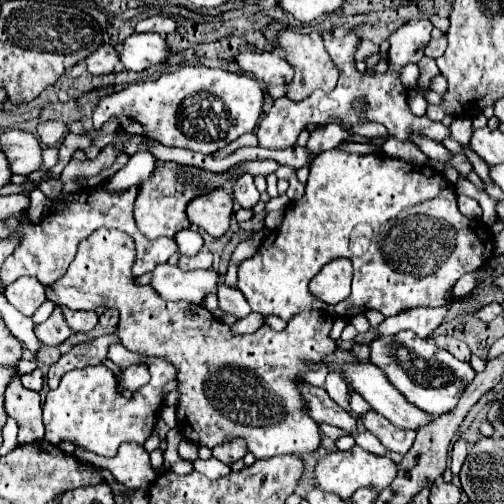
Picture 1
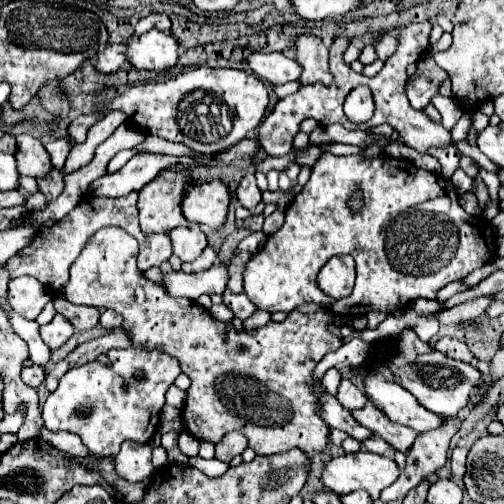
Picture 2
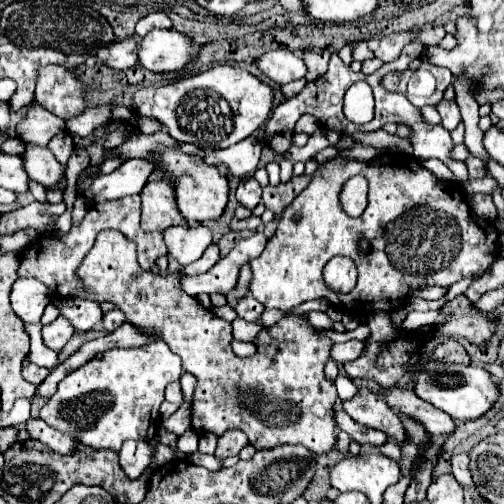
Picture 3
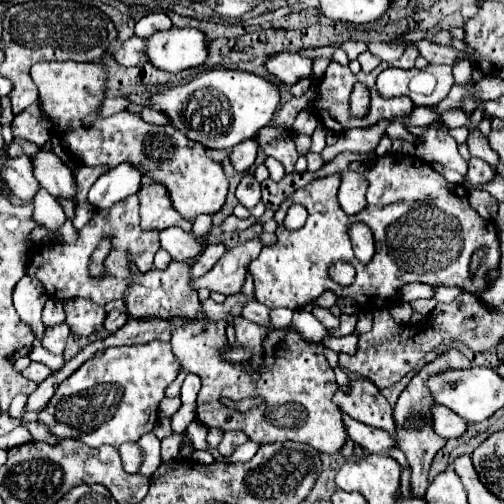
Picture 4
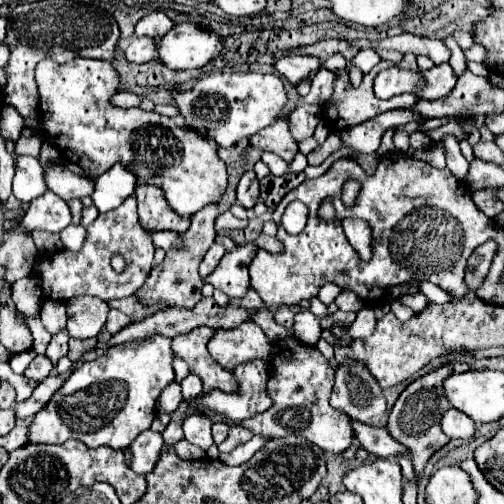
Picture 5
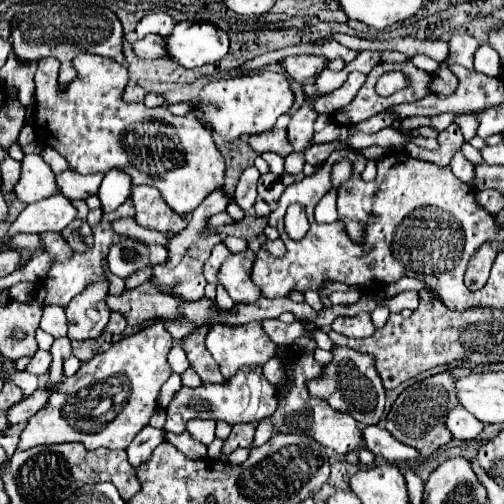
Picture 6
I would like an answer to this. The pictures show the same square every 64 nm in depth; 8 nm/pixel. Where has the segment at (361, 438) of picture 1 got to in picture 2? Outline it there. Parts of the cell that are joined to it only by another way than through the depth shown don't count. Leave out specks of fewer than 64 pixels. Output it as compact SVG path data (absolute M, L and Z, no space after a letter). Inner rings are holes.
M374 436L372 440L364 440L362 442L364 450L368 452L374 452L374 454L382 454L382 456L394 456L394 450L390 450L390 446L386 446L386 442L378 436Z

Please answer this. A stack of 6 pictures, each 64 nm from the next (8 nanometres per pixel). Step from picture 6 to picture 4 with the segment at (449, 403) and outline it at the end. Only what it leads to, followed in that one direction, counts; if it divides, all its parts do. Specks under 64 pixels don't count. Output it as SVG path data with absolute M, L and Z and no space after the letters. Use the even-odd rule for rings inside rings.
M446 350L444 354L440 354L436 360L428 362L422 370L416 372L416 376L410 380L410 384L406 386L406 390L402 392L402 396L398 398L396 406L394 406L394 420L396 420L396 434L398 434L398 446L400 450L406 454L408 458L408 464L411 468L410 486L414 498L423 498L425 492L429 486L428 474L430 472L430 464L436 456L436 452L446 444L444 438L440 438L434 430L432 430L432 420L430 420L430 412L428 408L432 404L436 404L432 400L432 396L428 394L424 382L428 380L428 376L432 372L442 372L442 370L448 370L448 368L470 368L470 360L458 352L458 350Z

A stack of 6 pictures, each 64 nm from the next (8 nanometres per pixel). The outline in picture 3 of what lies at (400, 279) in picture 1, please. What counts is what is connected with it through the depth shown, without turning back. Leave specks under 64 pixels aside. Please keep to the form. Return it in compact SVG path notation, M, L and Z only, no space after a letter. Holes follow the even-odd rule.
M384 152L384 154L380 154L380 156L378 156L376 160L372 160L372 162L358 162L358 160L348 160L348 158L336 156L336 158L330 158L328 162L324 162L322 166L318 166L316 174L310 178L308 188L304 188L304 192L300 192L300 196L296 196L296 200L284 210L284 216L282 216L282 220L280 220L280 224L278 224L276 234L268 240L264 252L262 252L256 260L250 262L250 266L252 266L252 280L250 280L248 290L250 290L250 294L252 294L260 304L264 304L264 308L276 308L276 310L284 310L284 312L290 310L290 308L294 308L294 306L298 306L298 304L302 304L302 302L306 302L306 300L320 300L320 298L326 298L332 306L336 306L336 308L340 308L340 310L344 310L344 312L350 312L350 310L354 310L354 312L358 312L358 314L366 314L366 312L370 312L370 310L386 310L386 312L390 312L390 310L396 310L398 304L404 304L404 302L406 302L408 292L414 292L414 290L420 290L420 288L426 288L426 286L452 286L454 282L458 282L458 280L464 278L464 276L480 276L480 274L484 274L484 272L492 266L492 262L496 260L496 248L498 248L498 244L496 244L496 228L484 228L484 224L480 222L480 218L478 218L478 216L470 210L470 206L466 204L462 186L456 184L456 182L452 182L452 180L440 180L440 178L436 178L430 170L422 168L416 158L412 158L412 156L408 156L408 154L390 154L390 152ZM356 174L360 174L360 176L364 176L364 178L368 180L368 208L364 210L362 216L350 218L350 216L342 210L342 206L340 206L340 190L342 190L342 186L344 186L344 180L346 180L346 178L352 178L352 176L356 176ZM296 214L300 216L298 222L294 222L294 216L296 216ZM360 240L368 240L368 242L370 242L370 252L368 252L368 254L360 254L360 250L358 250ZM444 250L450 250L450 252L448 252L448 260L444 258L442 262L436 262L436 258L440 258L440 256L446 254ZM332 256L350 256L352 260L356 260L358 284L356 284L356 288L354 288L350 294L346 294L346 296L328 290L326 284L324 284L324 280L322 280L322 268L324 268L324 264L326 264Z

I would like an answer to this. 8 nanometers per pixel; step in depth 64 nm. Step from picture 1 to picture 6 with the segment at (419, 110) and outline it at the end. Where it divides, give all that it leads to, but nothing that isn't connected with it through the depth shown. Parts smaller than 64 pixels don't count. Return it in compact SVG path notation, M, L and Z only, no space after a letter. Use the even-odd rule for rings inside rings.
M442 62L438 66L438 70L432 72L432 80L428 84L428 90L430 90L430 94L452 94L456 90L456 86L458 86L456 76L452 74L450 66L446 62ZM399 71L386 72L384 76L380 76L380 82L376 82L376 92L380 96L390 96L407 85L407 78L403 73Z

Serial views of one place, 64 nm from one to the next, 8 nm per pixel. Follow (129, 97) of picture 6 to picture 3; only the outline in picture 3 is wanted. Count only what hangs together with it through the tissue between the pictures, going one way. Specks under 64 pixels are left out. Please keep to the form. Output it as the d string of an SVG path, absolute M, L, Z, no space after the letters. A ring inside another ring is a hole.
M102 104L102 106L98 106L98 108L88 108L88 110L84 110L80 116L68 120L66 130L68 130L72 136L86 138L96 126L106 124L108 118L110 118L110 106L108 106L108 104Z

